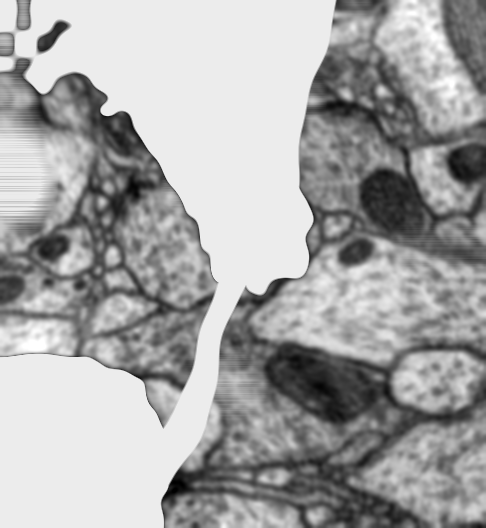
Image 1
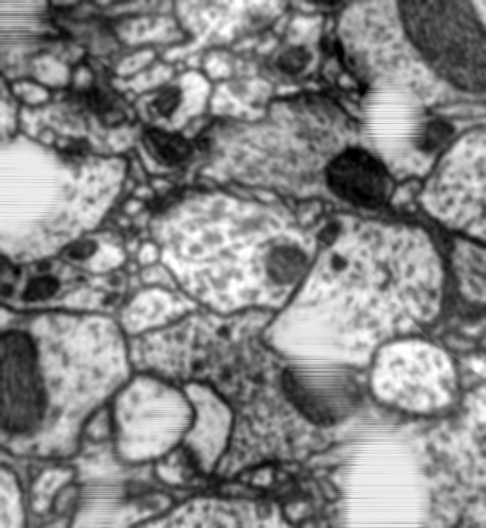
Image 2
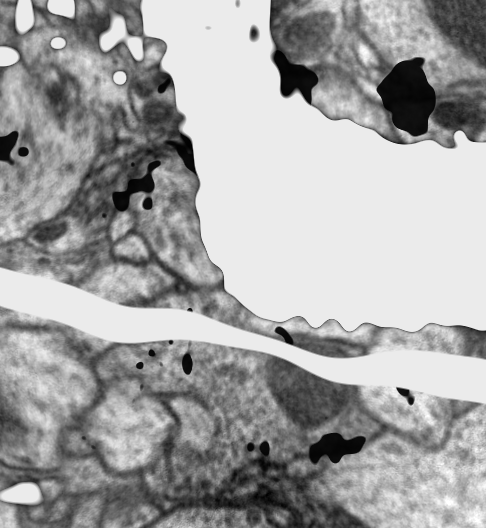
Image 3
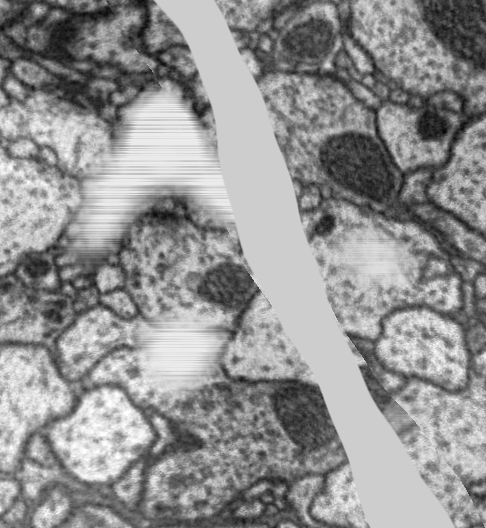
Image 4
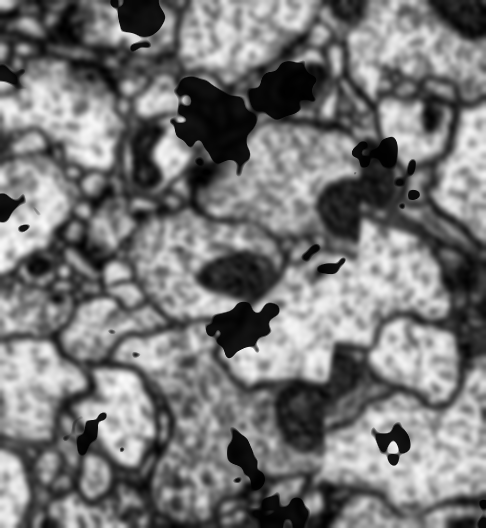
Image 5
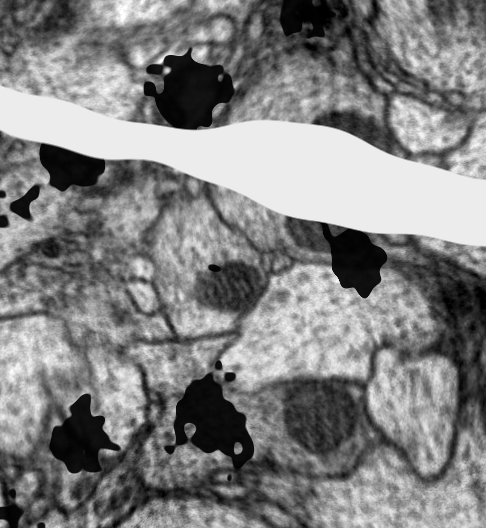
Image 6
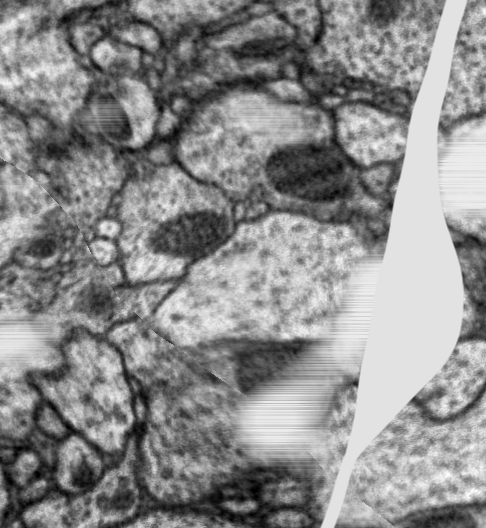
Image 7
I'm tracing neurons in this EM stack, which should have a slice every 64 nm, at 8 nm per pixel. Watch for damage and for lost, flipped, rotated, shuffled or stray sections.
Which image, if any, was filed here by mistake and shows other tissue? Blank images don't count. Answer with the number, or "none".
none

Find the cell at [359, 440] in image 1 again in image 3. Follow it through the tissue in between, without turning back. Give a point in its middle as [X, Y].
[302, 467]

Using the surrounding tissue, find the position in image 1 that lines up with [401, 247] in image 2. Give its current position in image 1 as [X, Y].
[465, 281]

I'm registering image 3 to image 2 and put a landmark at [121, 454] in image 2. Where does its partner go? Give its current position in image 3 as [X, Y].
[110, 467]

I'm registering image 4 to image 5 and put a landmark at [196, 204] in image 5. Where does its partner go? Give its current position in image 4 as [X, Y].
[186, 209]

